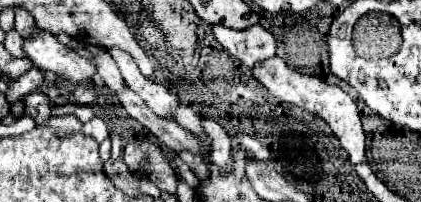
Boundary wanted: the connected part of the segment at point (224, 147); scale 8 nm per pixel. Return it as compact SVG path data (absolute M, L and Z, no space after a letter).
M203 119L203 125L209 137L213 139L211 153L209 153L211 163L217 167L225 167L225 169L231 167L233 155L231 155L231 137L227 135L227 131L217 121L211 121L211 119Z

